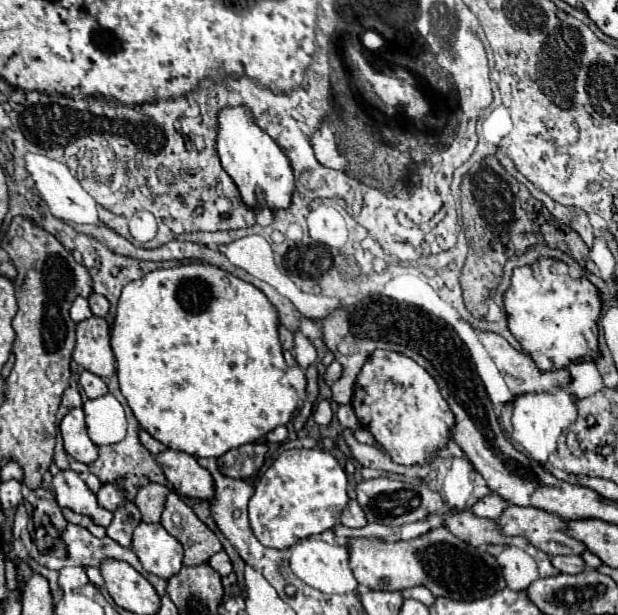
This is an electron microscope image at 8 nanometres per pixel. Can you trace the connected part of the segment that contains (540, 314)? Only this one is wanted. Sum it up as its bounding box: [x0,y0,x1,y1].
[504,259,598,371]

